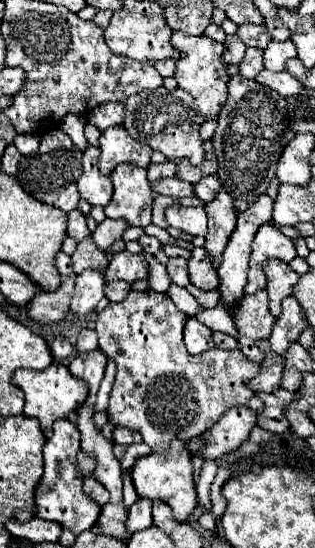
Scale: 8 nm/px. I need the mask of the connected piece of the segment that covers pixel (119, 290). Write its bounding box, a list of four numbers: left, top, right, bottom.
[104,281,132,301]

